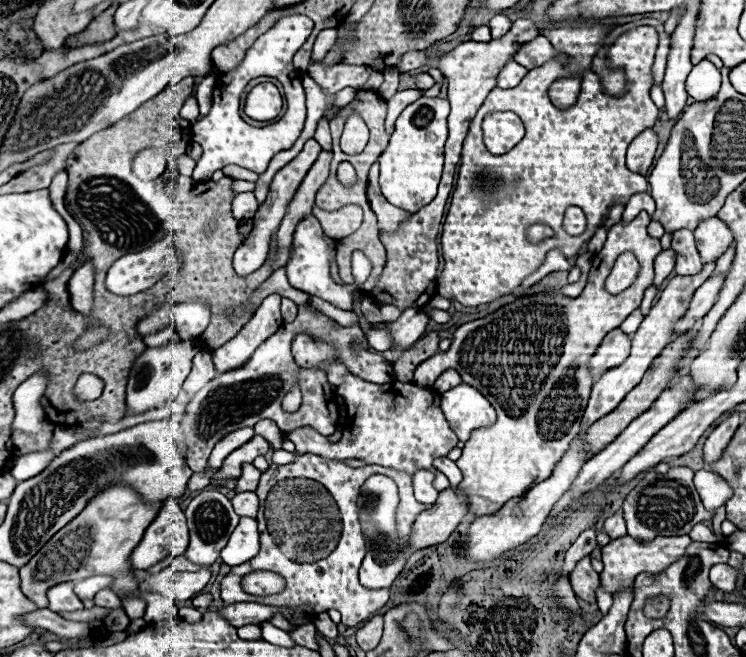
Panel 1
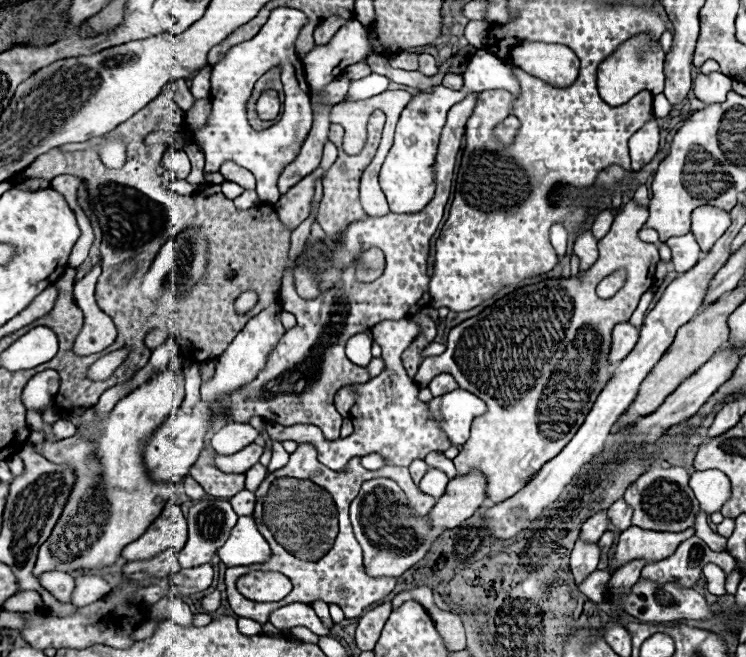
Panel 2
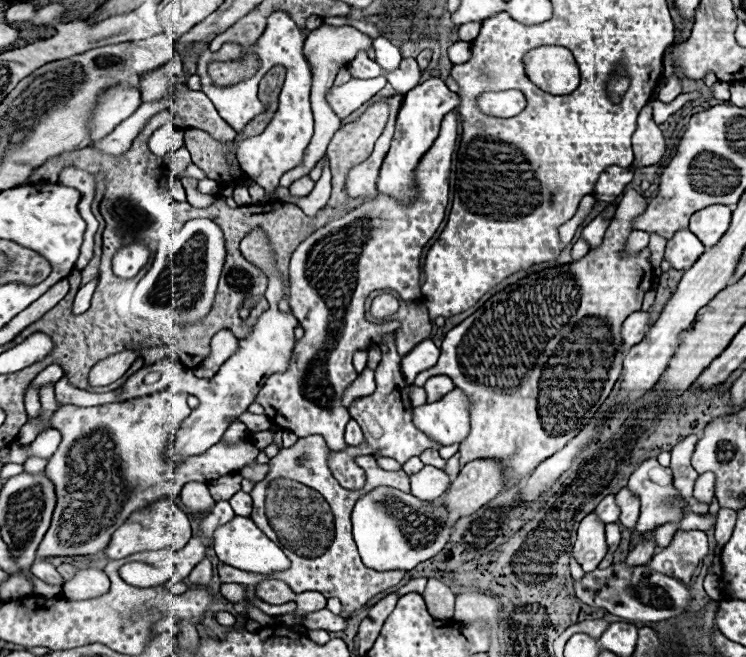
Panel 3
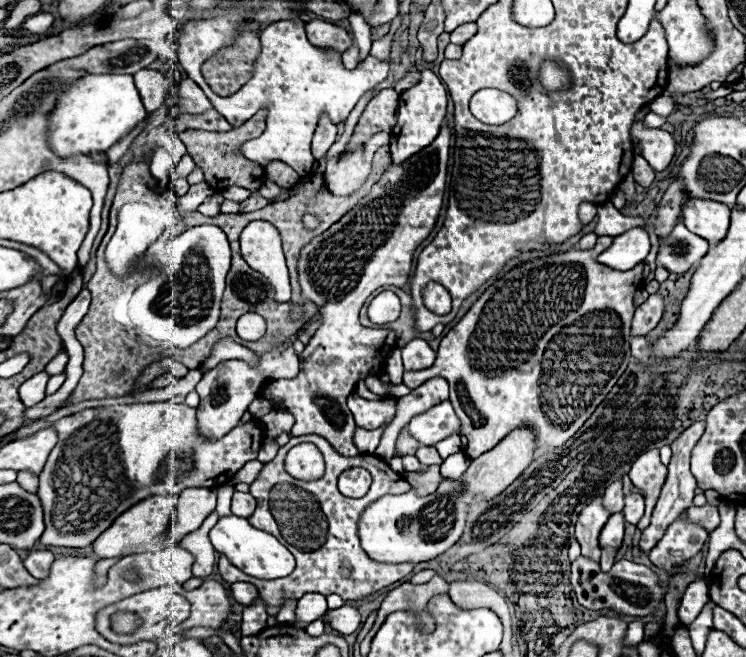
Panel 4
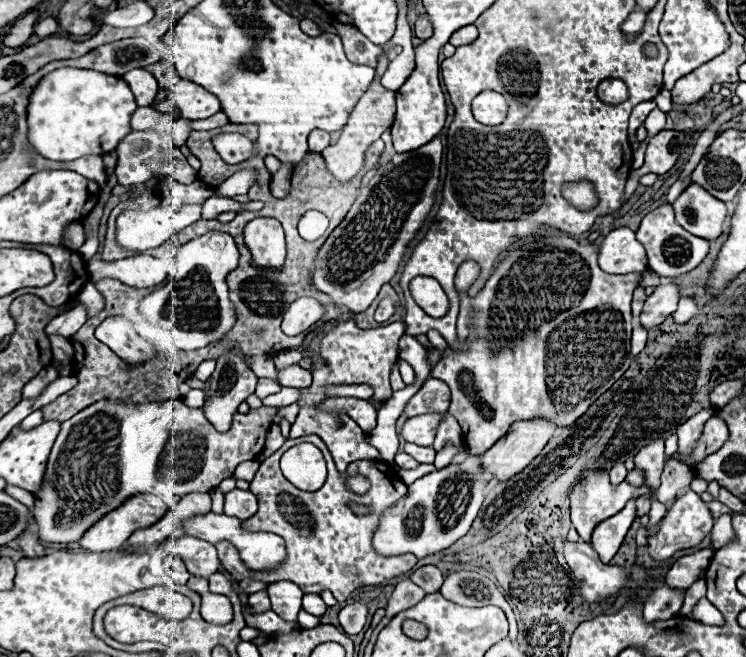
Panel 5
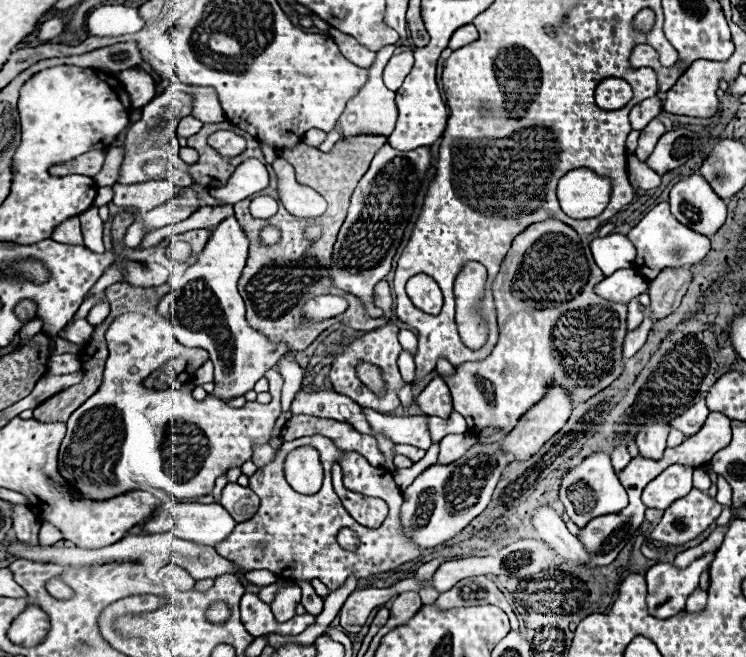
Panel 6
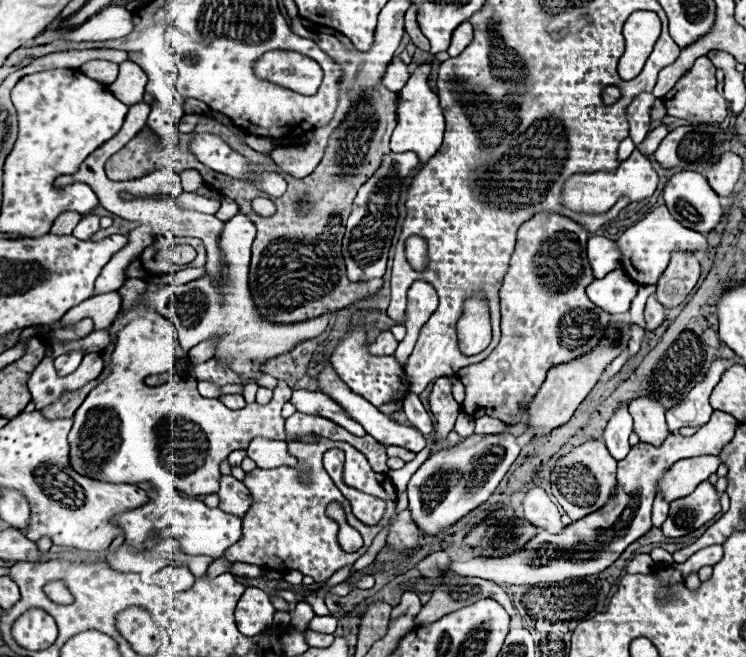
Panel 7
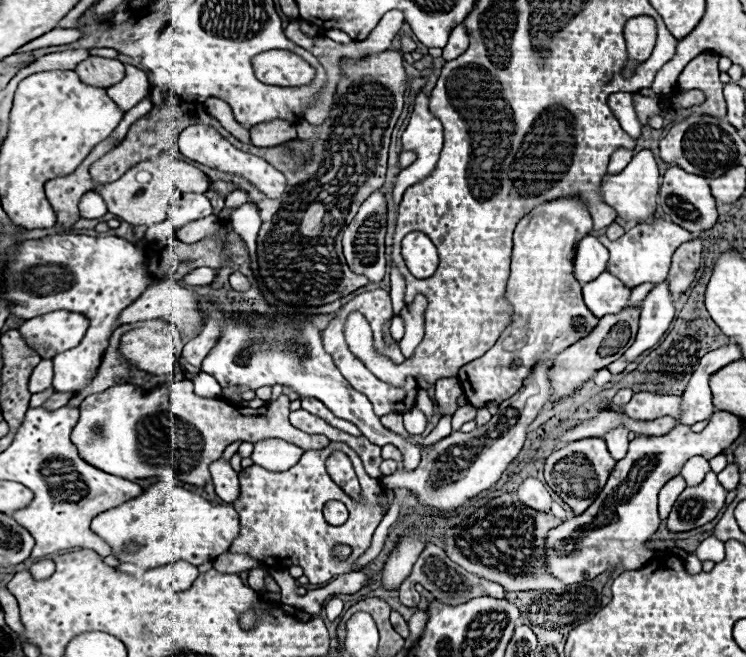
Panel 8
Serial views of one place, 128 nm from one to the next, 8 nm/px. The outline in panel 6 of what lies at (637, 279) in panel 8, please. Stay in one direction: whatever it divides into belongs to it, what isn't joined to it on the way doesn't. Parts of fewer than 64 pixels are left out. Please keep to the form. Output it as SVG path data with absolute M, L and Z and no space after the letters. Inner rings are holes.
M660 202L654 210L650 210L630 232L628 238L636 246L636 270L654 280L664 268L690 268L698 264L710 252L710 240L698 232L692 232L684 224L680 224L670 214L670 204Z

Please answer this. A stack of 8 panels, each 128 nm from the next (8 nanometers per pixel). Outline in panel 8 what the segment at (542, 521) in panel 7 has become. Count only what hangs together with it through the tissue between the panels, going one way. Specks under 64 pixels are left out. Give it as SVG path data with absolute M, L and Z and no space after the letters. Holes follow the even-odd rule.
M526 478L520 488L518 488L518 500L528 506L528 508L536 508L538 512L550 512L550 504L552 504L552 498L546 490L546 486L536 480L536 478Z

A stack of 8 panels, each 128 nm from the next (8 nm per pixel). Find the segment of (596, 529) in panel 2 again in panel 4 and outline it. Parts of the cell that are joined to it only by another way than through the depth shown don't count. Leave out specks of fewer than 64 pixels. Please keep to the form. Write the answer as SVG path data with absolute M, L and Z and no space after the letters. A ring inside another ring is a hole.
M620 480L620 482L614 482L614 484L610 484L610 486L606 488L606 492L604 492L602 500L604 500L604 506L608 508L608 512L610 512L610 514L622 512L622 508L624 508L624 496L622 496L622 480Z

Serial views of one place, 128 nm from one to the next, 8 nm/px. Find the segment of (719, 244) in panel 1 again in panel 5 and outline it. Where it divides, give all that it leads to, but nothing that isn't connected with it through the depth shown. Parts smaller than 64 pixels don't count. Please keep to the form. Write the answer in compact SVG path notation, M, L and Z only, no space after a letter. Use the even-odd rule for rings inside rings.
M690 184L672 206L678 224L694 236L716 240L724 232L724 222L728 216L726 204L710 196L698 184Z

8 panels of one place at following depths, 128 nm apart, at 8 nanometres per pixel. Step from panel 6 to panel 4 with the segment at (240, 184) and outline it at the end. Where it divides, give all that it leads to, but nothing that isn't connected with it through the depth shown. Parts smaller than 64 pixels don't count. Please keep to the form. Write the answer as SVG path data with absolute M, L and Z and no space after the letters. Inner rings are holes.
M230 186L230 188L226 188L226 190L222 192L222 196L228 198L228 200L234 200L234 202L244 202L244 200L250 196L250 190L240 188L240 186Z

